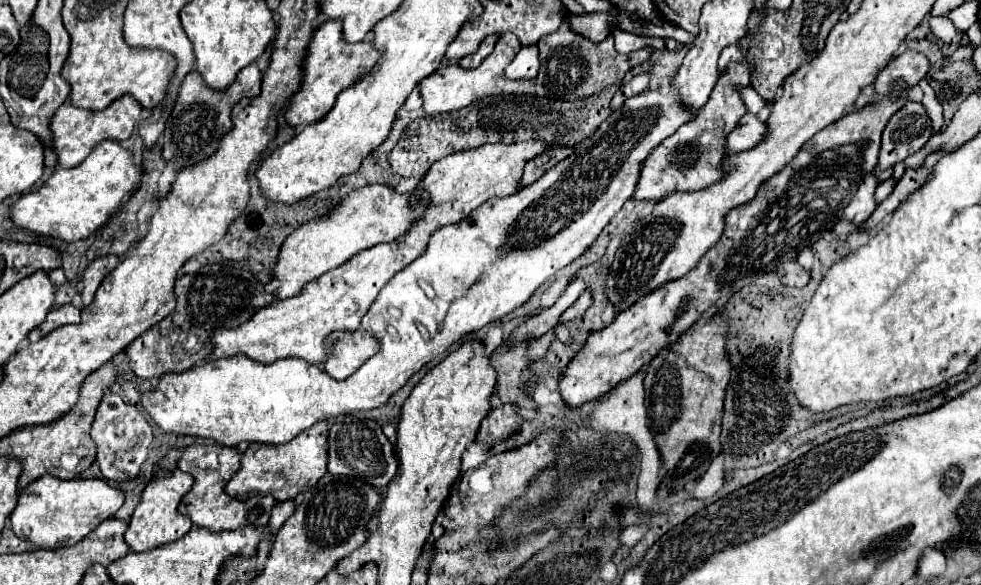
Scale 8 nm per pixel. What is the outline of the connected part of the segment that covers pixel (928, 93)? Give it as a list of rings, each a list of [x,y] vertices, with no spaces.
[[[927,78],[921,80],[919,82],[919,86],[924,93],[922,100],[923,106],[925,107],[928,116],[932,119],[933,132],[938,132],[941,130],[944,123],[942,105],[938,101],[934,90],[928,83]]]

